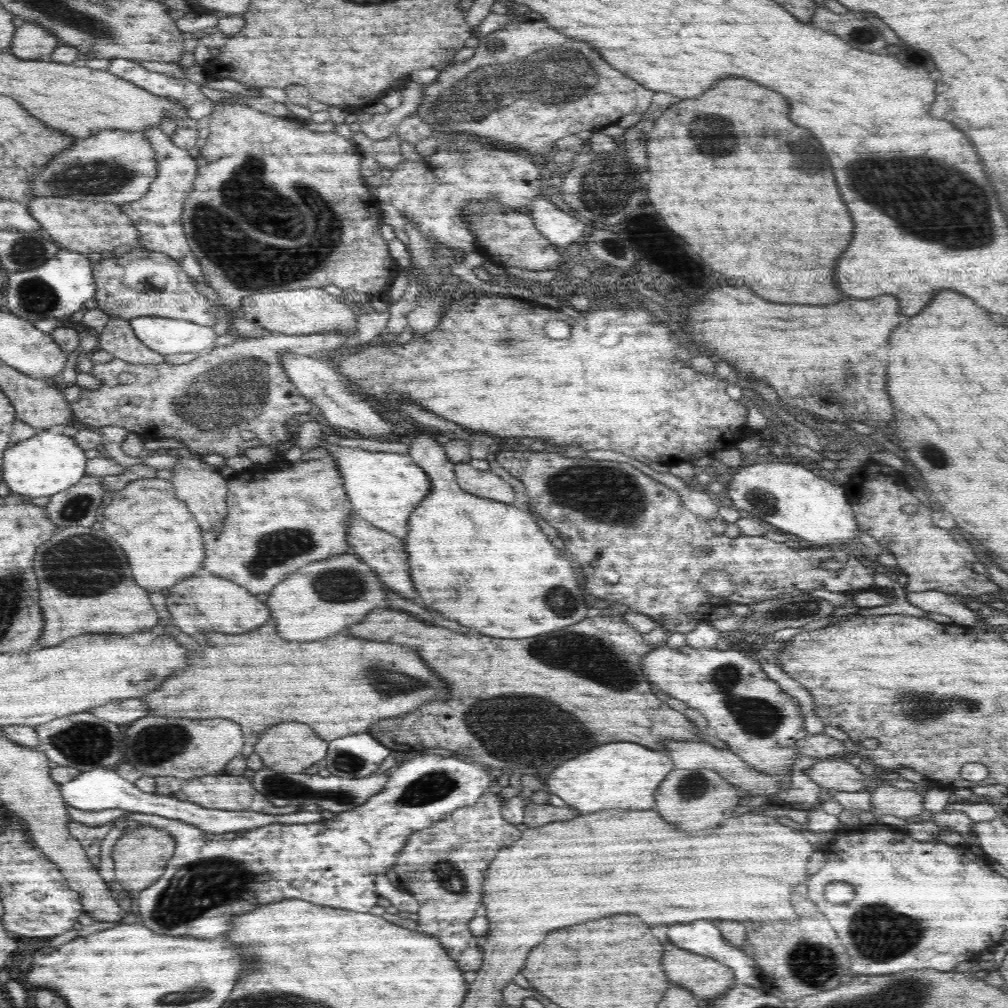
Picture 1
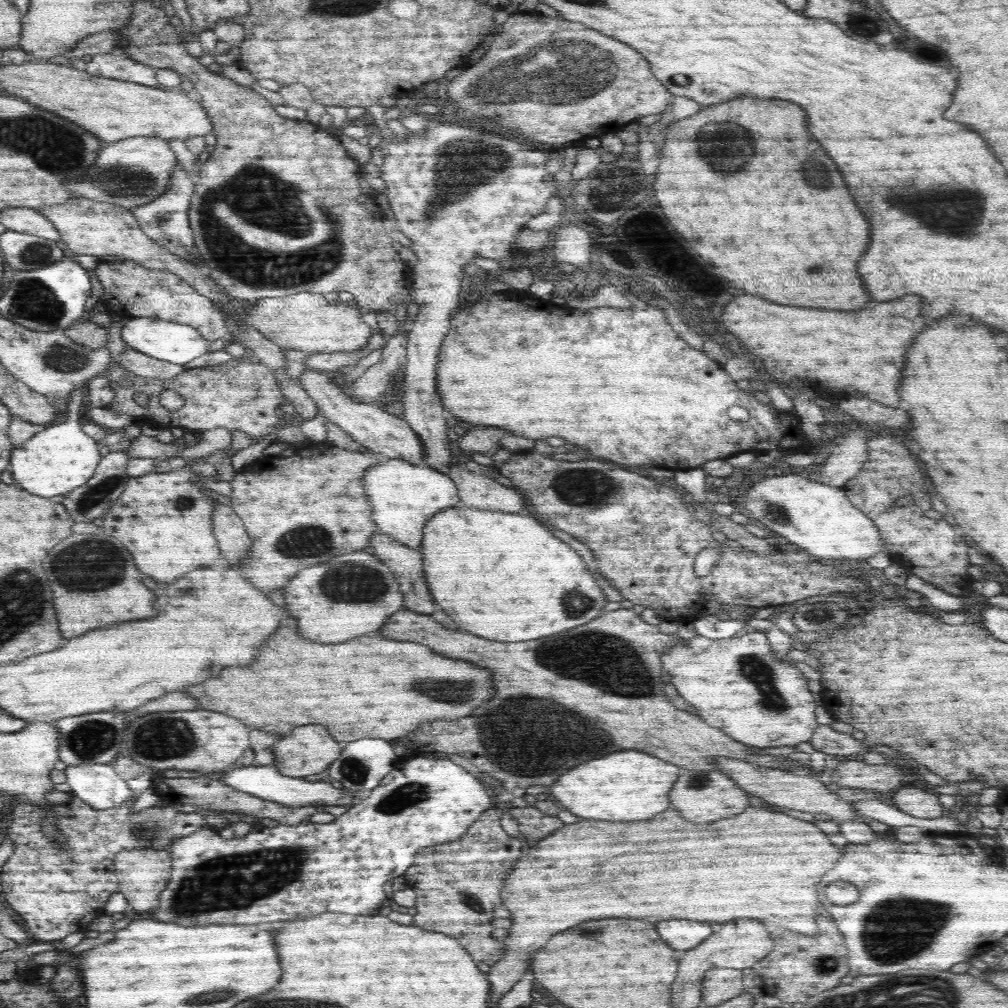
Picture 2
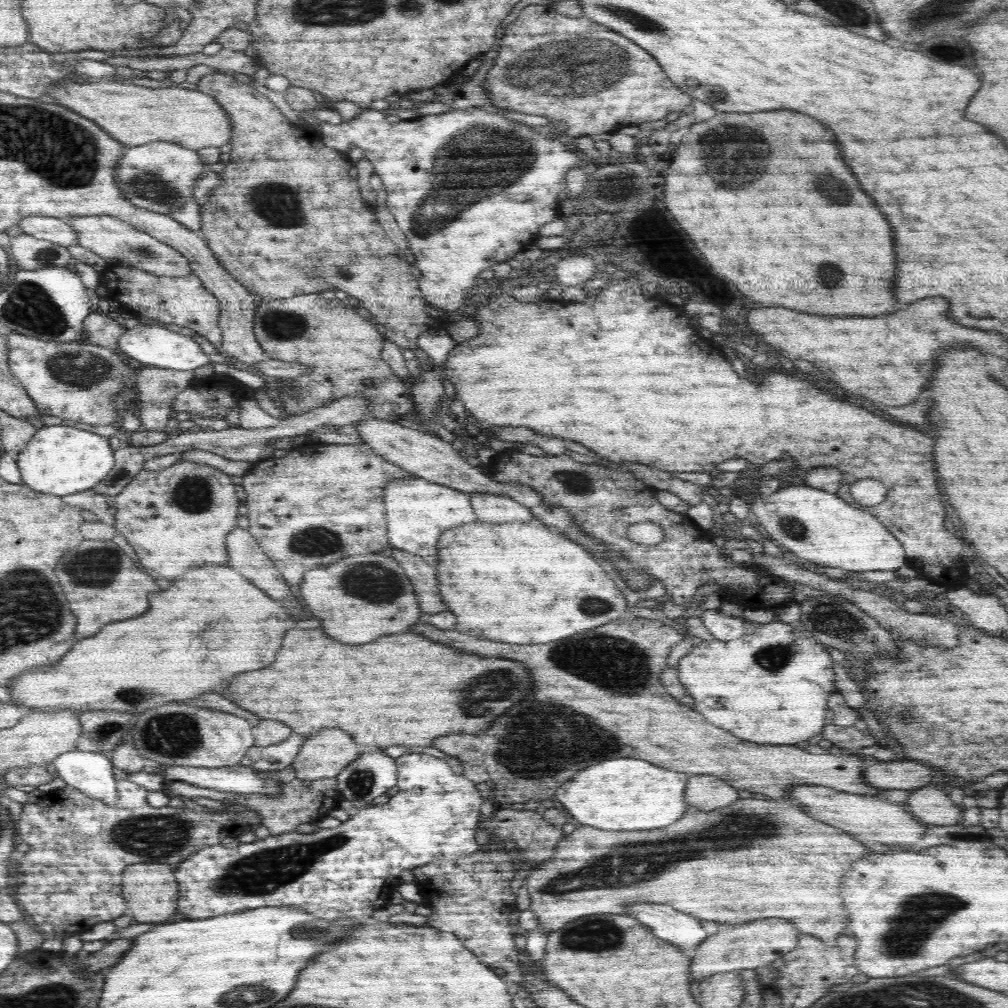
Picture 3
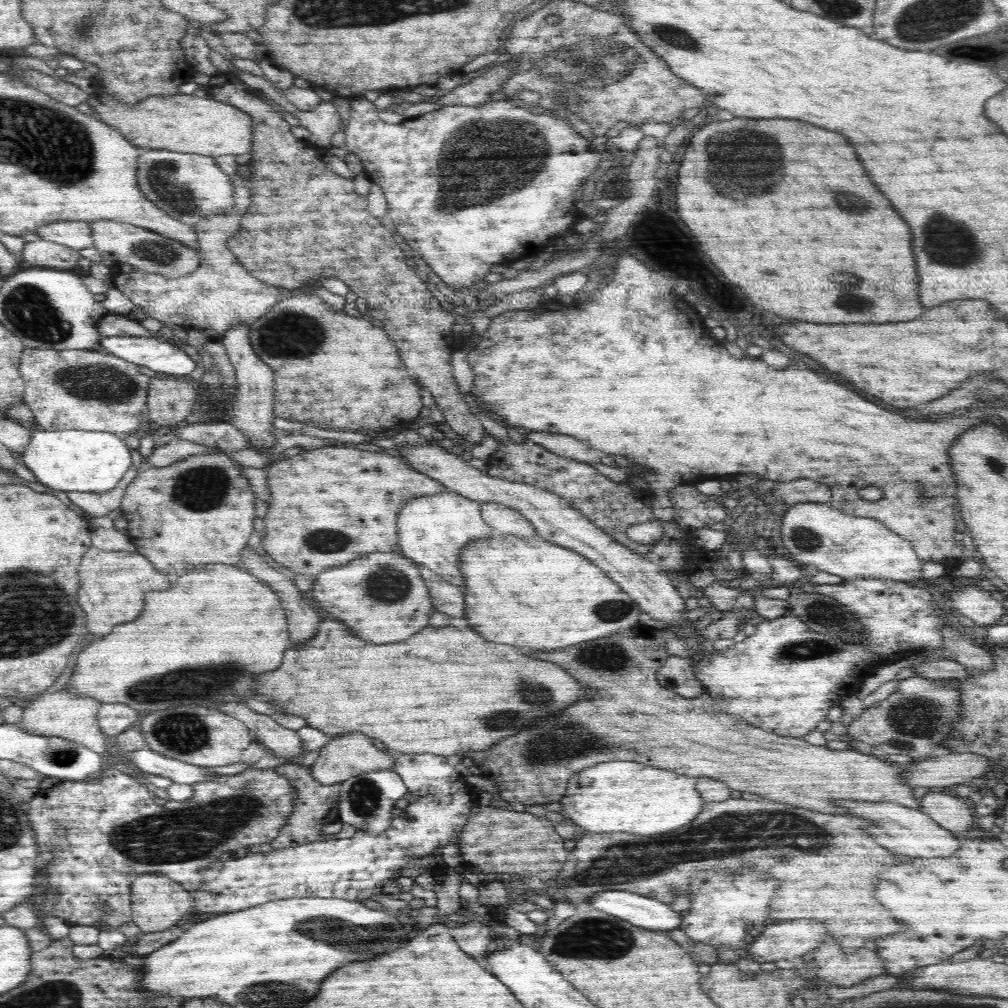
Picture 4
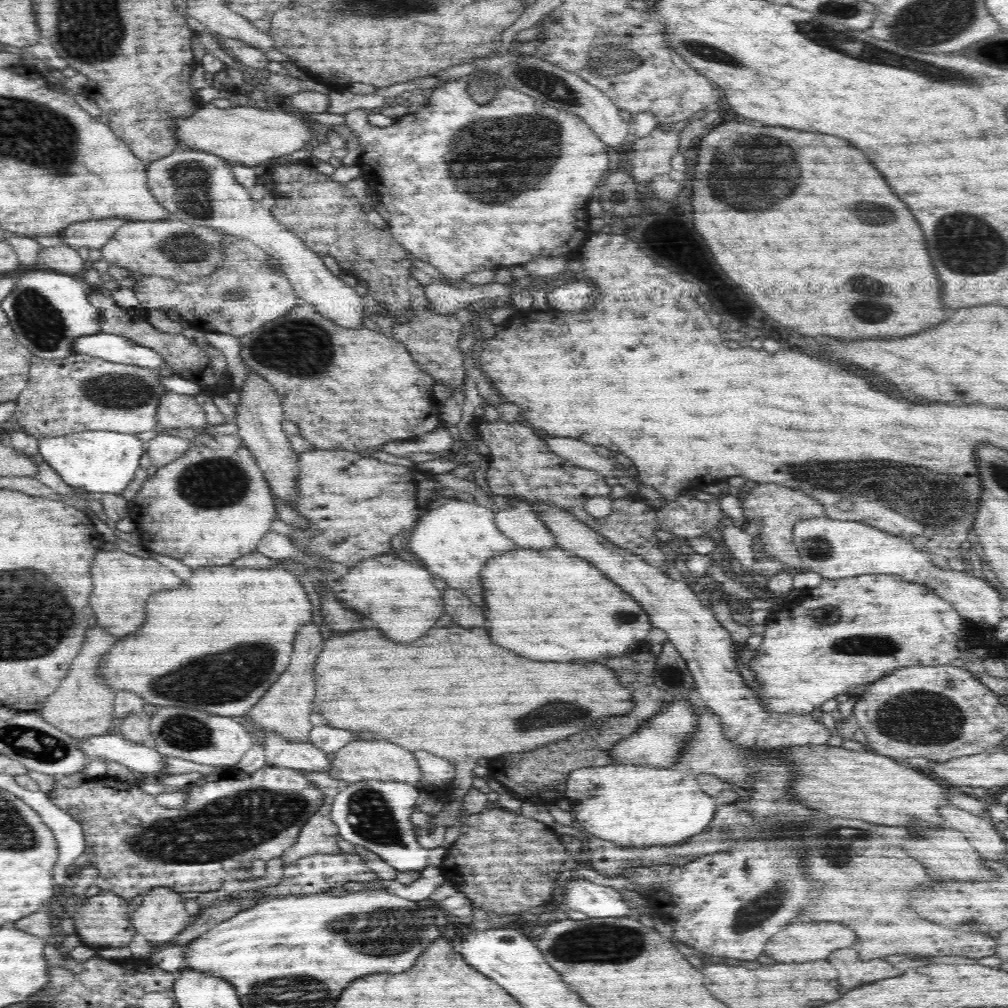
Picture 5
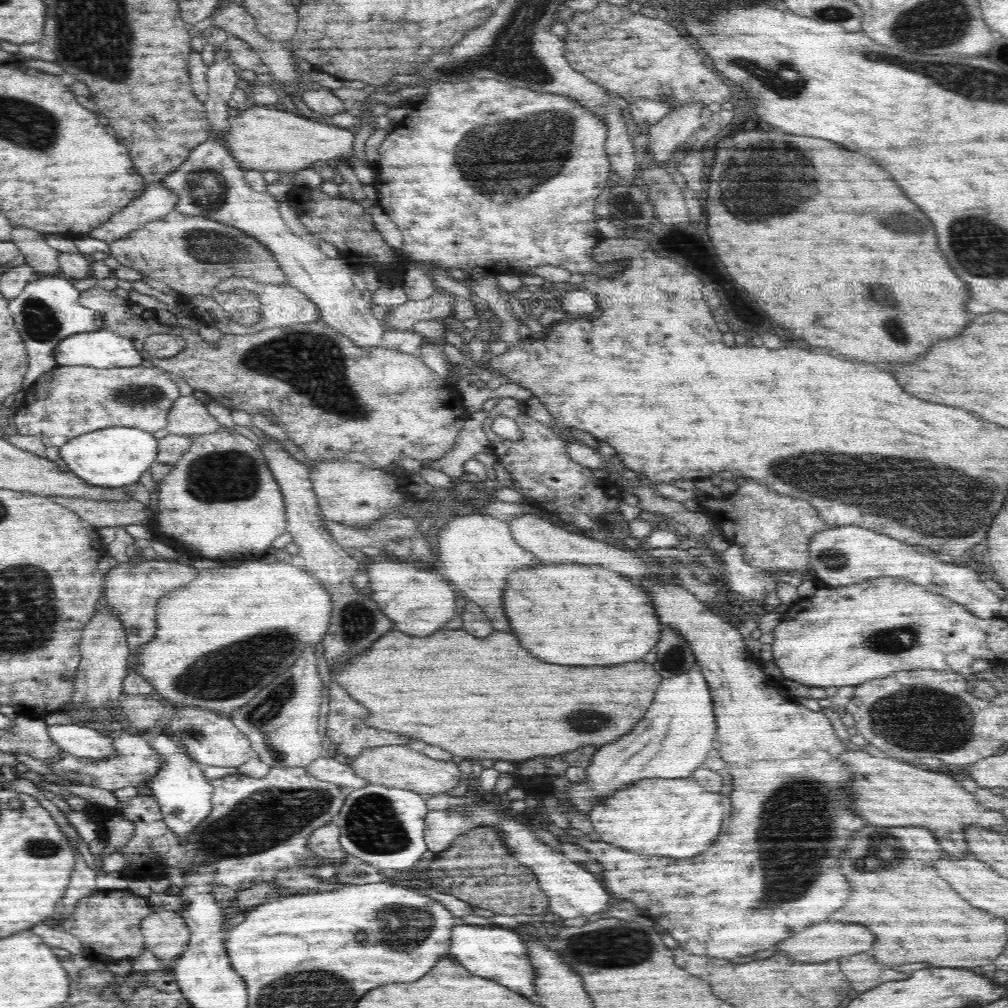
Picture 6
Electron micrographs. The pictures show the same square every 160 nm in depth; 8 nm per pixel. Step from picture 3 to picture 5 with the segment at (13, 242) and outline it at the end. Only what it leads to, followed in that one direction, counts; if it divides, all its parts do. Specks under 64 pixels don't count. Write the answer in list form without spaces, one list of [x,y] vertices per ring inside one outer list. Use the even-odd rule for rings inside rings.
[[[61,244],[54,247],[44,247],[40,250],[40,262],[46,268],[56,272],[68,272],[70,275],[81,276],[84,272],[84,263],[76,248]]]

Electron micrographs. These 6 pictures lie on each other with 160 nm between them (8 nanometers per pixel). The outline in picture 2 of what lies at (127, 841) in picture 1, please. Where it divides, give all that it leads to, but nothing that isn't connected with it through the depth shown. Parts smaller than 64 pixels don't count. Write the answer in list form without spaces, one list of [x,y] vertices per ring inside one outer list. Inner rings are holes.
[[[132,848],[118,852],[114,866],[118,879],[119,892],[125,896],[137,914],[156,910],[160,904],[160,895],[167,888],[171,876],[171,855],[168,850],[155,848]]]

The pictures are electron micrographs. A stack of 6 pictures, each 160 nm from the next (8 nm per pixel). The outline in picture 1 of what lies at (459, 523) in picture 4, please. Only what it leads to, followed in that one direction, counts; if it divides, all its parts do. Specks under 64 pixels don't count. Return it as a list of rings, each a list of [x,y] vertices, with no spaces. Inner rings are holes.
[[[325,439],[322,442],[322,447],[326,448],[329,451],[328,456],[336,461],[336,467],[344,479],[344,491],[346,491],[349,502],[352,503],[354,512],[370,524],[404,541],[408,536],[410,514],[432,490],[432,481],[424,469],[414,462],[409,453],[372,452],[364,448],[346,448],[337,444],[330,444]]]

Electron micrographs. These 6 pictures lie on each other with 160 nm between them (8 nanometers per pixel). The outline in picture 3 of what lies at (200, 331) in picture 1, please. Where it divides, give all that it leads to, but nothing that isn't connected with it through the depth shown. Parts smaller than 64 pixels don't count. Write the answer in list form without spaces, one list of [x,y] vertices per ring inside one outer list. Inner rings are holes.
[[[137,325],[119,337],[118,348],[130,356],[133,364],[156,366],[180,371],[194,371],[210,363],[208,355],[202,351],[193,338],[182,336],[162,327],[162,325]]]

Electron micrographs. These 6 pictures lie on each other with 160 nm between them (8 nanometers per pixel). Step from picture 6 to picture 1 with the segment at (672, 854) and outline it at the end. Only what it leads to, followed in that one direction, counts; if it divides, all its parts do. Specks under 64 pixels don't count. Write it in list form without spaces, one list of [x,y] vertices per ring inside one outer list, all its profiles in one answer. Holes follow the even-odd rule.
[[[614,742],[604,744],[600,748],[594,748],[586,754],[580,754],[568,762],[560,764],[550,775],[543,778],[544,788],[550,794],[556,794],[566,802],[567,806],[576,808],[578,812],[598,812],[606,808],[622,808],[622,810],[651,810],[654,809],[654,796],[656,790],[663,784],[669,772],[675,770],[674,762],[668,755],[655,749],[645,748],[640,744],[628,744],[628,742]]]

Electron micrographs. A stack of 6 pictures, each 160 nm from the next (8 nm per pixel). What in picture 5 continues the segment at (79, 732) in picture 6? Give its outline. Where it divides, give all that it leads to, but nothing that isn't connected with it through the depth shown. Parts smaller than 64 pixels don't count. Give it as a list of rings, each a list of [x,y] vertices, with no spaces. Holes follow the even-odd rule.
[[[112,732],[85,739],[75,738],[75,741],[86,757],[120,763],[138,776],[162,772],[166,768],[166,756],[146,748],[142,742],[130,742]]]

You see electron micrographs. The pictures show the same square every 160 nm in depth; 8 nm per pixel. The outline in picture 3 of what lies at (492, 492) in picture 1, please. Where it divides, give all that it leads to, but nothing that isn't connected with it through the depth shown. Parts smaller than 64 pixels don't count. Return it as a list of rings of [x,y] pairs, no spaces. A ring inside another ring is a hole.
[[[492,493],[469,494],[476,518],[488,524],[534,522],[533,514],[523,504],[509,496]]]

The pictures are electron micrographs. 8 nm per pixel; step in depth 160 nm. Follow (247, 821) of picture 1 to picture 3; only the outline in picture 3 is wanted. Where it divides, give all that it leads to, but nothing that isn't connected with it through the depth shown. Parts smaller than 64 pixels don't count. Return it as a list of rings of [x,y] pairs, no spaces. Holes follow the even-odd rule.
[[[70,750],[50,765],[54,767],[58,777],[67,785],[94,799],[100,799],[113,805],[118,798],[118,788],[114,779],[114,766],[108,754]]]

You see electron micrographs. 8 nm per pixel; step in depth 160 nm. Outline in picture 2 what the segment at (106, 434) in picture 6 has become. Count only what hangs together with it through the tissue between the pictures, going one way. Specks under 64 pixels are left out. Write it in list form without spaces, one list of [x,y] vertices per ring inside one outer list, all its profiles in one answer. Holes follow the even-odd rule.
[[[72,390],[68,398],[68,418],[59,424],[48,424],[38,434],[34,434],[20,448],[13,448],[9,471],[16,484],[25,491],[41,497],[65,495],[86,484],[100,464],[100,444],[82,431],[81,414],[86,400],[82,390]]]

